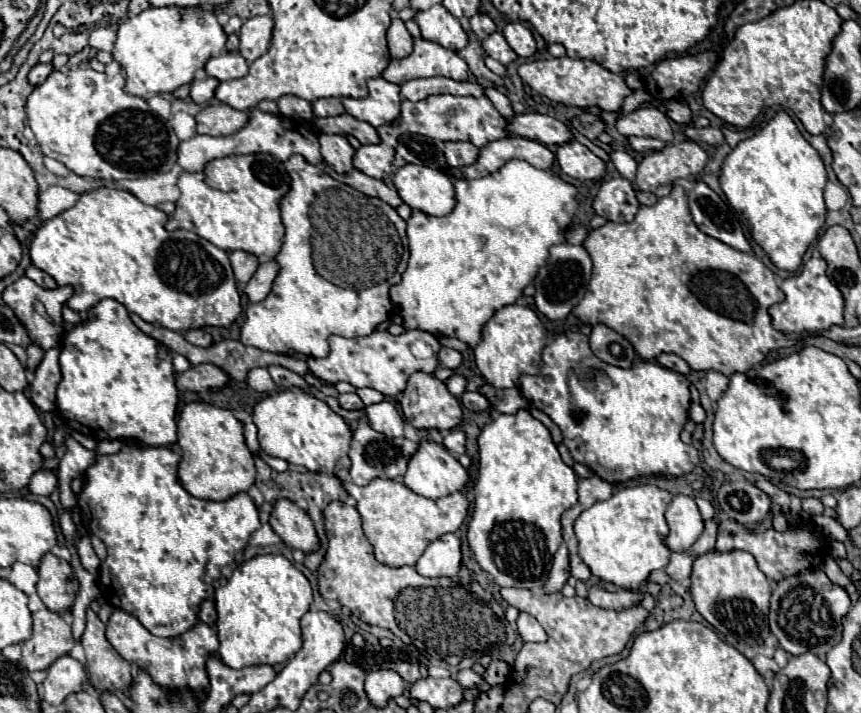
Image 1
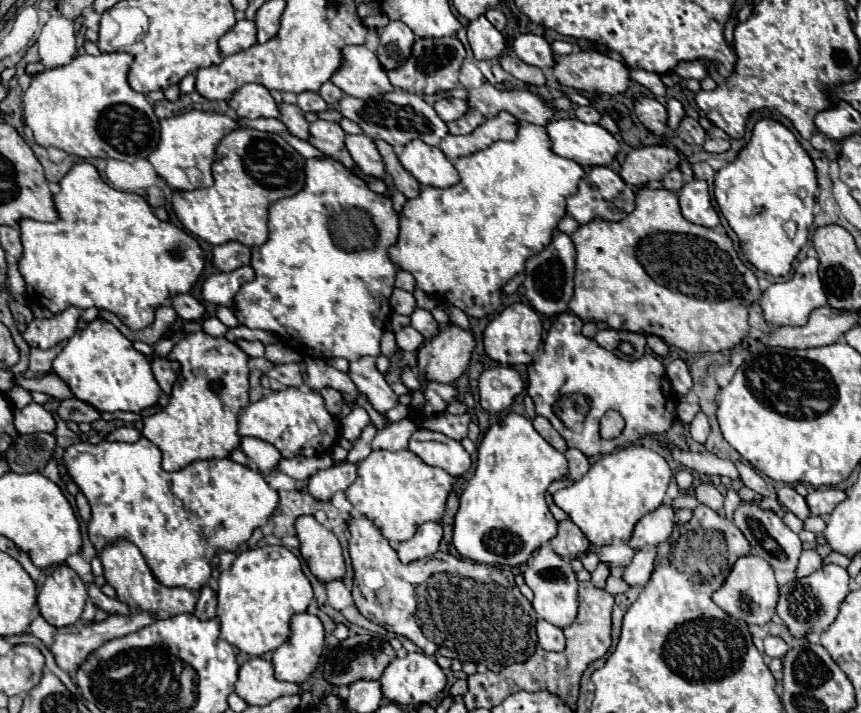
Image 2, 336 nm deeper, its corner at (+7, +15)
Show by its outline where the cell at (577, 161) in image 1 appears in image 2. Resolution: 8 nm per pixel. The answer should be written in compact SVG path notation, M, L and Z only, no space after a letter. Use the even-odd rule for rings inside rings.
M578 118L552 120L546 126L552 150L580 166L608 166L616 152L616 138L598 124L584 124Z

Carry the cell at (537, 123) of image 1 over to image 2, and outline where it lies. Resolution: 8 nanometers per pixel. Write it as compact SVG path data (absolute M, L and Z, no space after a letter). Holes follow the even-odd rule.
M444 98L444 100L438 100L434 104L438 116L444 120L444 122L452 122L452 120L458 120L460 116L464 116L470 106L466 100L458 100L458 98Z

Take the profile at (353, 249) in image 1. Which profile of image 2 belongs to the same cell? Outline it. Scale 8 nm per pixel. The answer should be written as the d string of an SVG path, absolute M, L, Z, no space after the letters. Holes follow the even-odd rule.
M330 156L306 160L304 172L304 188L270 206L270 236L262 246L252 248L250 266L256 278L236 294L234 316L246 328L262 328L278 334L280 342L304 356L322 360L346 358L348 362L378 356L380 338L392 314L388 300L398 270L390 262L388 246L380 246L380 234L390 234L390 246L396 244L398 212L392 208L388 196L372 192L364 180Z

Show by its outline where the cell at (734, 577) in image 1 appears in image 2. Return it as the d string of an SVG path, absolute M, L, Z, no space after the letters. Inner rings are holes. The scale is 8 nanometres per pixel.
M754 554L748 556L740 556L730 574L726 576L724 584L712 594L712 600L728 614L742 618L746 624L758 624L764 626L766 622L770 622L774 610L776 610L776 600L778 600L778 584L774 580L774 570L772 566Z

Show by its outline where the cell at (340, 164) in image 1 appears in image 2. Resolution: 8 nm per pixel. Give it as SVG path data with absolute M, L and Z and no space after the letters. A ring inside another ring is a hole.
M316 120L310 124L308 142L314 148L318 148L322 154L340 160L346 168L354 168L354 160L350 158L346 146L344 146L344 138L346 138L346 132L336 122Z

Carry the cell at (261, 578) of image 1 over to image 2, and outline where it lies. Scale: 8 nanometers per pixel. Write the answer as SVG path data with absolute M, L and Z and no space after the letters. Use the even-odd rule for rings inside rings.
M262 546L250 548L236 556L230 570L220 572L218 580L218 620L222 624L222 640L236 646L240 652L250 656L262 656L264 652L276 650L284 644L292 630L290 618L298 612L304 612L312 600L312 586L302 572L300 560L284 546Z

